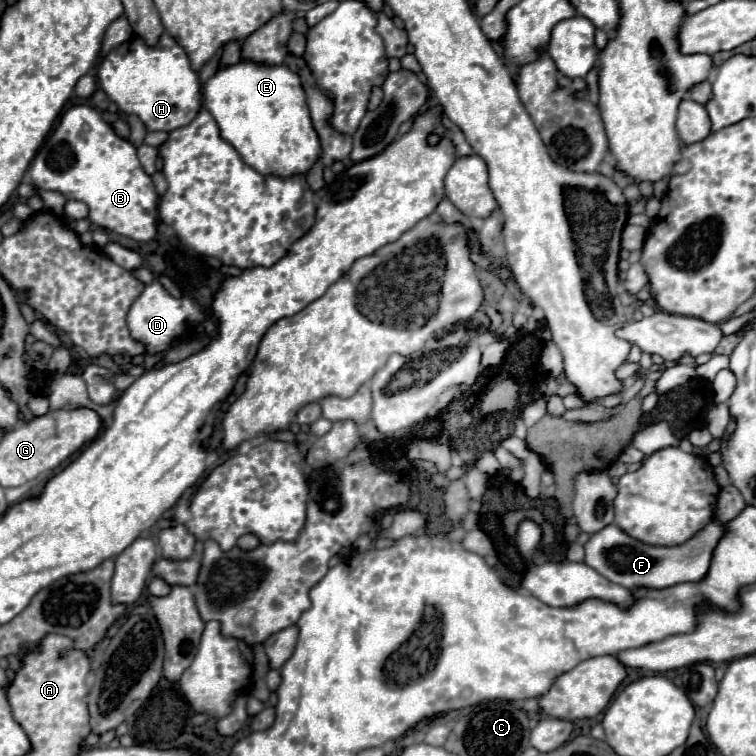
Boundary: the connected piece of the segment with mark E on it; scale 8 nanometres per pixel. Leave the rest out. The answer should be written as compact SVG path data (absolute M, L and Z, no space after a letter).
M241 59L235 65L221 65L215 71L215 75L209 77L205 83L205 107L215 117L221 137L227 143L231 143L241 155L241 159L259 173L277 173L281 177L289 177L293 173L307 173L309 165L313 165L313 161L317 161L321 153L319 137L313 129L309 109L305 103L301 79L285 63L263 65L249 59Z

